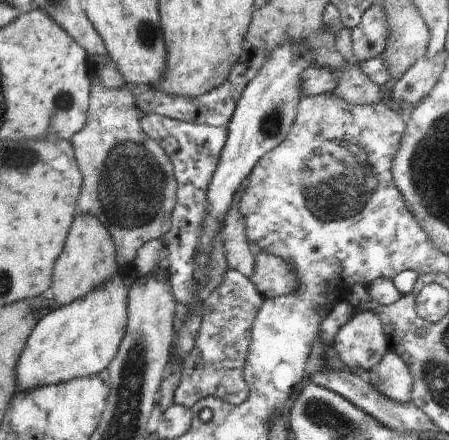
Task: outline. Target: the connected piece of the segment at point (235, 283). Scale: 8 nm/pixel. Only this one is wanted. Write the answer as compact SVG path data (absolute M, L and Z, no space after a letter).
M227 269L221 283L202 300L202 322L194 348L182 362L179 385L173 402L192 408L204 397L216 397L239 405L249 397L246 357L251 343L251 328L265 299L252 281L236 269Z

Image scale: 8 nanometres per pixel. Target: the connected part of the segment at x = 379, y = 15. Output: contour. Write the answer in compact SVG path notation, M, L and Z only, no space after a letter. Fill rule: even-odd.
M374 3L361 16L358 26L351 29L351 45L360 64L366 59L380 57L388 44L389 24L382 3Z

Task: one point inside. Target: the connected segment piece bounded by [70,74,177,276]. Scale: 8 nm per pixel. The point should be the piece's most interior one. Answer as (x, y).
(129, 185)

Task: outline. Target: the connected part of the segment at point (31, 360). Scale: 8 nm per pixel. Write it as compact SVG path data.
M116 274L109 282L96 287L84 298L67 305L53 304L49 310L41 313L17 364L18 390L55 385L73 378L104 375L106 366L117 356L120 340L125 338L126 306L129 306L129 298L126 298L126 294L129 294L128 286L132 286L132 280Z

